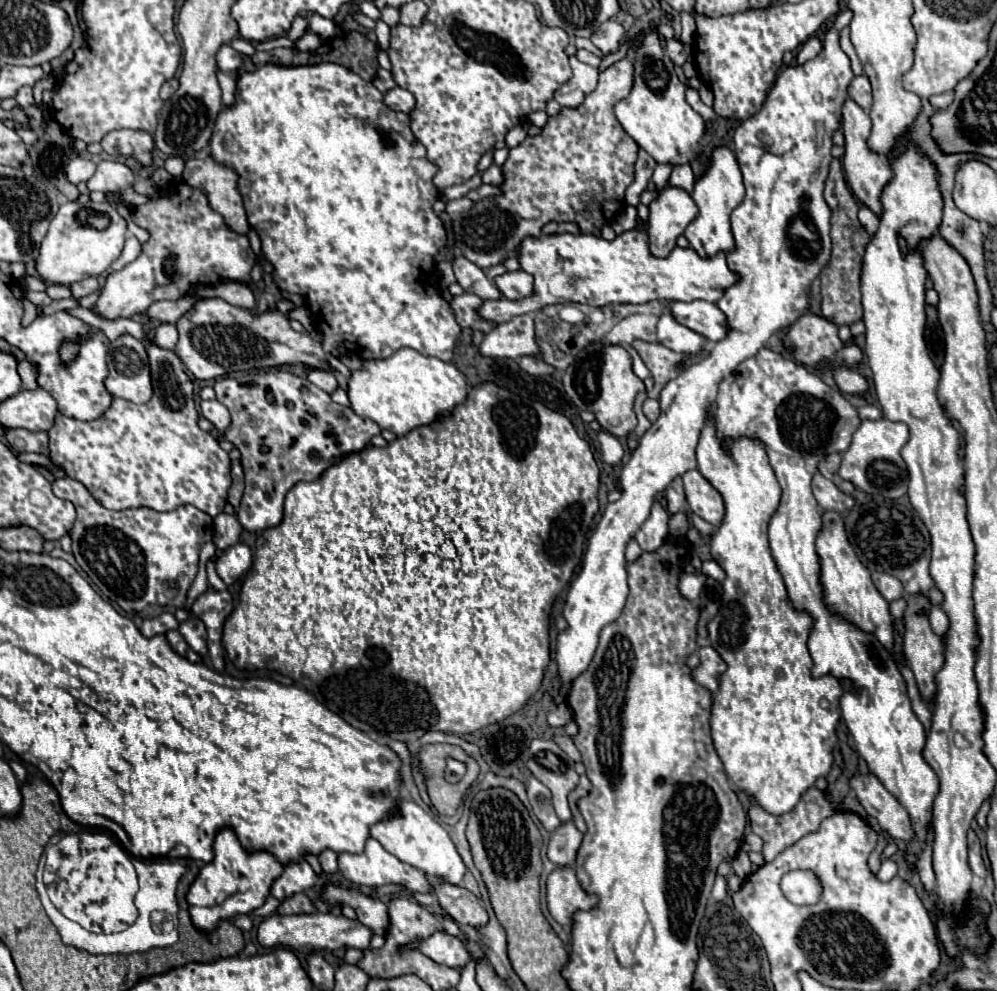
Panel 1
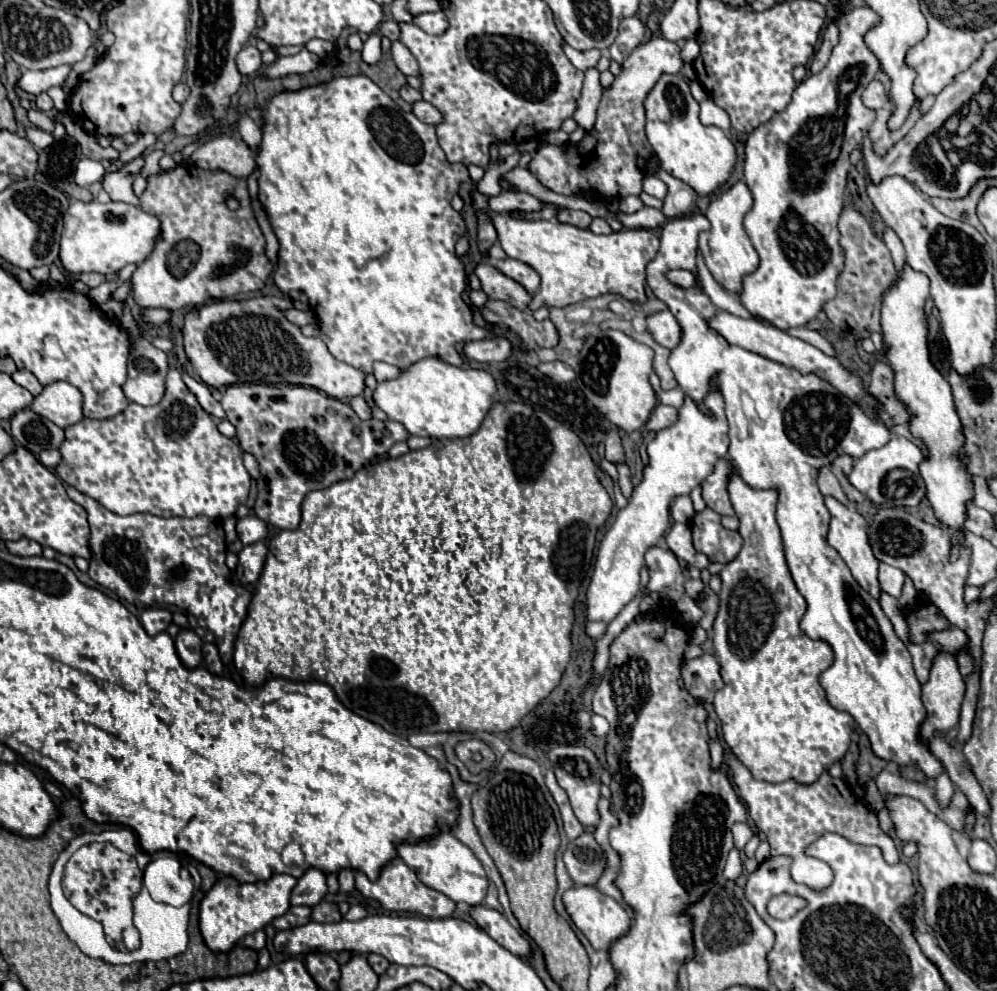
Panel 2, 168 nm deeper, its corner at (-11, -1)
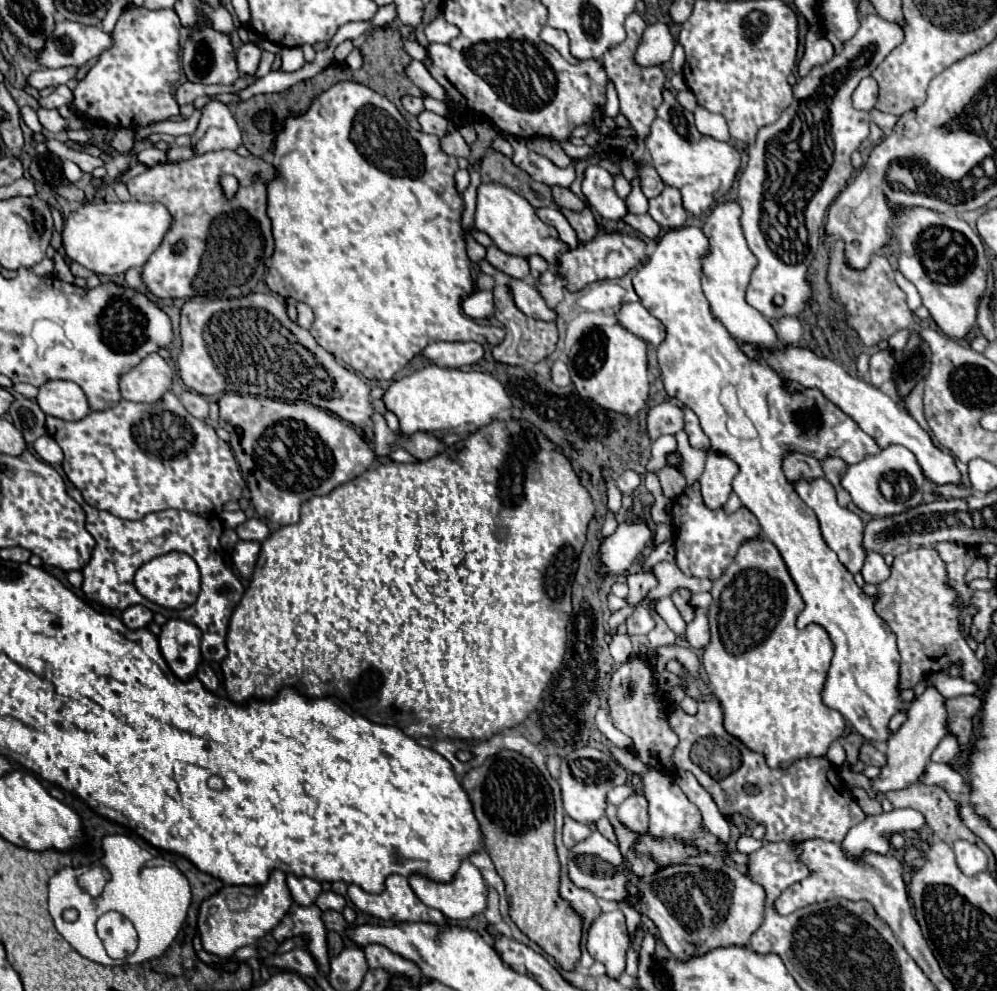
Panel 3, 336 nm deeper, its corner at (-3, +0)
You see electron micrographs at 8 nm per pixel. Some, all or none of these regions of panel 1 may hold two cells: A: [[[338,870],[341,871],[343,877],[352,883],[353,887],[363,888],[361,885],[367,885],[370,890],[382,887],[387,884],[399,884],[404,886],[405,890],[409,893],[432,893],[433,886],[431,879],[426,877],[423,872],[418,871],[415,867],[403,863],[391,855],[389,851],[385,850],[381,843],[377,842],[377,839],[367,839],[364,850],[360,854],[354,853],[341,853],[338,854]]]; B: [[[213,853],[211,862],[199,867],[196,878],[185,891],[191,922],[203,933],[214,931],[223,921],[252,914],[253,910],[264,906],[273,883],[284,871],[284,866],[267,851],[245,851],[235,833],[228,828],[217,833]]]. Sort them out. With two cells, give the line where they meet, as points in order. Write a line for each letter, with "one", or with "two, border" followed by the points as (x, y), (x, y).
A: one
B: one

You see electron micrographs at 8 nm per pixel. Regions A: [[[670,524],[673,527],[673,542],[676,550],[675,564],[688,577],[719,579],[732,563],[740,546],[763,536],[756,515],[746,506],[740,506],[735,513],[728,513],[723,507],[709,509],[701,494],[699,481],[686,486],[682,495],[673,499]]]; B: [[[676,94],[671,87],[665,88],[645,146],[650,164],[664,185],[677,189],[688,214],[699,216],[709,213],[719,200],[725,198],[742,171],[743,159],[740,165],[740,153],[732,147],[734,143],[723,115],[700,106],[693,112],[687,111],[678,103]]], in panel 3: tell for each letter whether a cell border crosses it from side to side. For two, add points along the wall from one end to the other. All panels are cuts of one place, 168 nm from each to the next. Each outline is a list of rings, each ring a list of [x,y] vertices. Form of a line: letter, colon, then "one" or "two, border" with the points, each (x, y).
A: one
B: two, border (693, 112), (694, 124), (703, 134), (717, 140), (731, 142)

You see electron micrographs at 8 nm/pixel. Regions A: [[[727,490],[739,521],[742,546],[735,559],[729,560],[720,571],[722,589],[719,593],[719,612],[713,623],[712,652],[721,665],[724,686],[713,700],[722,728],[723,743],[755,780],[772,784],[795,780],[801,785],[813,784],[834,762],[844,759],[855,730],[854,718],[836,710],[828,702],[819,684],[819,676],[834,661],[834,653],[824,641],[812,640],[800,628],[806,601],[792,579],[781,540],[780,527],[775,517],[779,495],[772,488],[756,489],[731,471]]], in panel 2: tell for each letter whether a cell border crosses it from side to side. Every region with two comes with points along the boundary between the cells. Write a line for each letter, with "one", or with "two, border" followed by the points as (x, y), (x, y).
A: one

